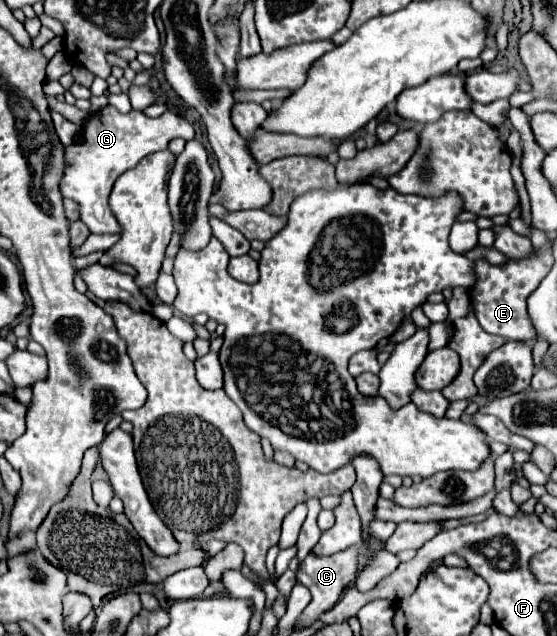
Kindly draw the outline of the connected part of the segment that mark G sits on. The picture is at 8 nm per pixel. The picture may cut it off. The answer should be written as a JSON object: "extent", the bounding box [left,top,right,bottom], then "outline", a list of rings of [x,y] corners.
{"extent":[60,104,194,234],"outline":[[[108,104],[102,110],[98,110],[92,116],[88,116],[86,124],[82,126],[80,138],[72,146],[68,146],[64,150],[64,176],[60,180],[60,192],[62,192],[64,198],[70,198],[70,200],[78,202],[80,220],[88,226],[88,230],[92,234],[120,234],[122,232],[116,216],[112,214],[112,210],[108,206],[108,196],[112,192],[112,186],[114,186],[116,178],[122,172],[134,168],[144,156],[160,152],[160,150],[166,150],[166,146],[168,146],[168,142],[172,138],[192,140],[194,138],[194,128],[192,128],[192,124],[188,120],[184,120],[182,116],[178,116],[178,114],[170,112],[170,110],[166,110],[160,118],[148,118],[144,112],[136,112],[136,110],[130,110],[128,114],[120,114],[114,106]]]}

